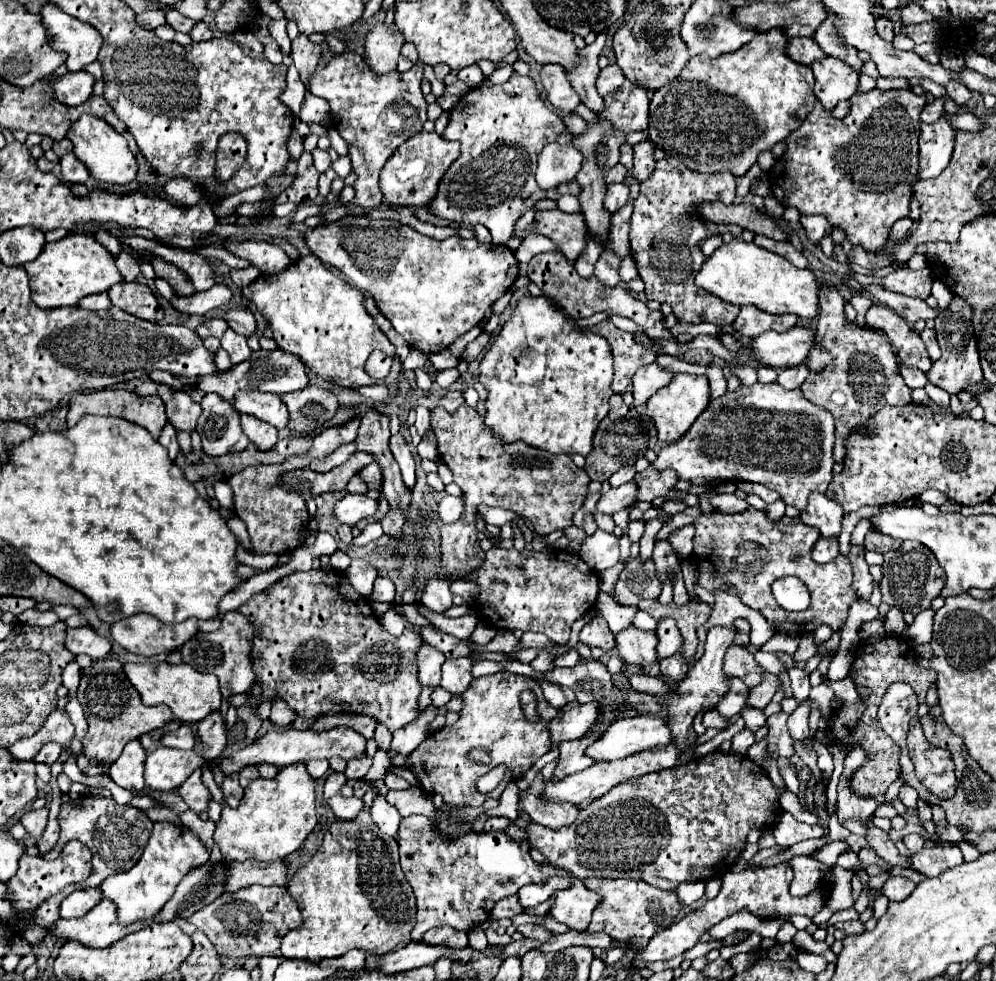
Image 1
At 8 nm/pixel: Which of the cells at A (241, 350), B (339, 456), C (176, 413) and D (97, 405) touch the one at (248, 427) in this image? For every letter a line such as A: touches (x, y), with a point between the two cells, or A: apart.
A: apart
B: apart
C: apart
D: apart

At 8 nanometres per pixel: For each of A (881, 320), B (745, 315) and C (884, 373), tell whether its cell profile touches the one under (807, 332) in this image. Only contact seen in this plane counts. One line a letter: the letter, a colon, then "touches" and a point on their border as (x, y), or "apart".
A: apart
B: touches (773, 330)
C: touches (813, 347)

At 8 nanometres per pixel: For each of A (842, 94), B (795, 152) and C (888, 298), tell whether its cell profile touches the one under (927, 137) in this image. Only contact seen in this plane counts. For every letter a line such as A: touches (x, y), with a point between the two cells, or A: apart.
A: apart
B: touches (918, 157)
C: apart

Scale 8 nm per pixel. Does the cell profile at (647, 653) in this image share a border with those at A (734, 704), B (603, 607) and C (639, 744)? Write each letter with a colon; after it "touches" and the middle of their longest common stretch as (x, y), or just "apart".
A: apart
B: touches (623, 629)
C: apart

